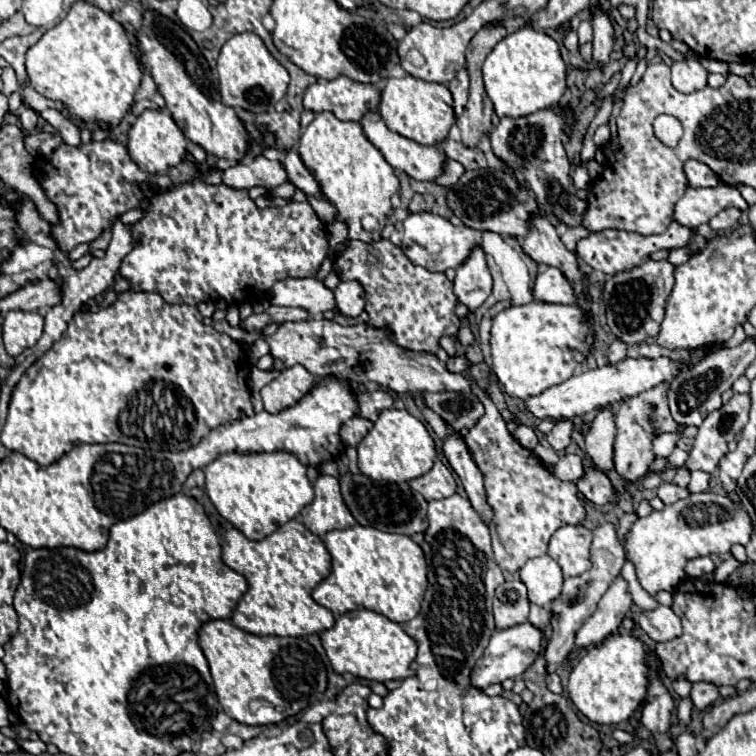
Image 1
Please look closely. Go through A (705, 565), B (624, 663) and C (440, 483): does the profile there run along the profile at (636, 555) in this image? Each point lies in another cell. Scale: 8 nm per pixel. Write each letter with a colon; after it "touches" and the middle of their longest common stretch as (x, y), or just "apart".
A: touches (693, 558)
B: apart
C: apart

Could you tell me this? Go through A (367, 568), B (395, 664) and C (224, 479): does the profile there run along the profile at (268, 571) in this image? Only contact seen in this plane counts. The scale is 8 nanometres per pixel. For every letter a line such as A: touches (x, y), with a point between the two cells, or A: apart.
A: touches (322, 580)
B: touches (330, 627)
C: touches (265, 536)

